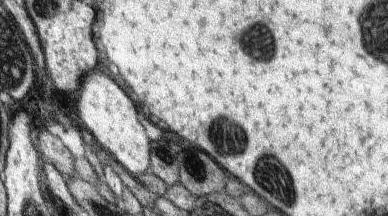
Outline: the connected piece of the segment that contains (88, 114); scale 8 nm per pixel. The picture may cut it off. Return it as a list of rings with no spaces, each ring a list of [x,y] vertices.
[[[99,70],[84,75],[79,89],[77,110],[85,129],[88,129],[102,148],[112,154],[133,177],[146,173],[150,168],[150,139],[142,123],[138,121],[136,105],[126,95],[126,89],[118,87],[108,75],[100,73]]]

